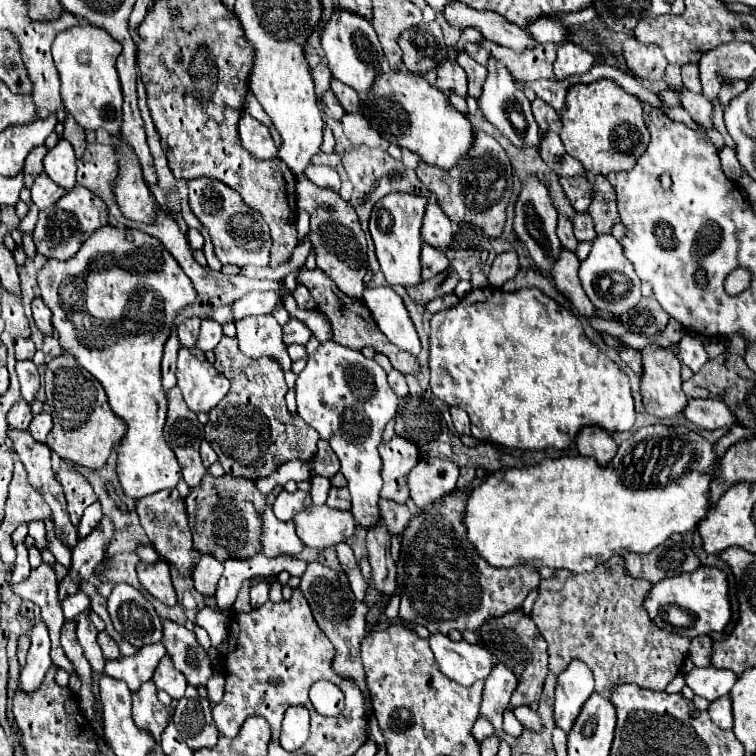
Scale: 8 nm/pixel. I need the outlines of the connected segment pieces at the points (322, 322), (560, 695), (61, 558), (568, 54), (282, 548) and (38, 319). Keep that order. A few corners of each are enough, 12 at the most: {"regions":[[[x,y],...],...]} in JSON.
{"regions":[[[293,296],[285,310],[297,316],[323,344],[331,340],[327,318],[319,310],[303,310]],[[573,660],[557,678],[555,724],[569,734],[593,694],[593,674]],[[45,518],[45,540],[49,550],[65,568],[69,568],[71,552],[55,538],[51,518]],[[573,42],[557,50],[555,80],[585,74],[595,58]],[[283,487],[266,496],[263,554],[299,554],[305,546],[293,522],[275,518],[272,506]],[[35,298],[33,320],[43,334],[51,334],[51,312]]]}

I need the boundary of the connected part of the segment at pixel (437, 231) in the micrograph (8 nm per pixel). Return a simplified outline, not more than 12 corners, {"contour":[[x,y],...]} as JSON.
{"contour":[[427,204],[421,236],[445,250],[453,240],[453,224],[441,206]]}

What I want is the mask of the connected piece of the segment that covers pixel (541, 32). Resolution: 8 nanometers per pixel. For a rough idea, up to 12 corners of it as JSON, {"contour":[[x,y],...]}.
{"contour":[[537,20],[527,30],[539,44],[563,42],[567,32],[553,20]]}

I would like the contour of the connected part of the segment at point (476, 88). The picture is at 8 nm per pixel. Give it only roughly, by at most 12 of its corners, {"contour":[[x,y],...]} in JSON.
{"contour":[[467,52],[457,58],[467,72],[469,94],[479,98],[485,82],[485,66]]}

